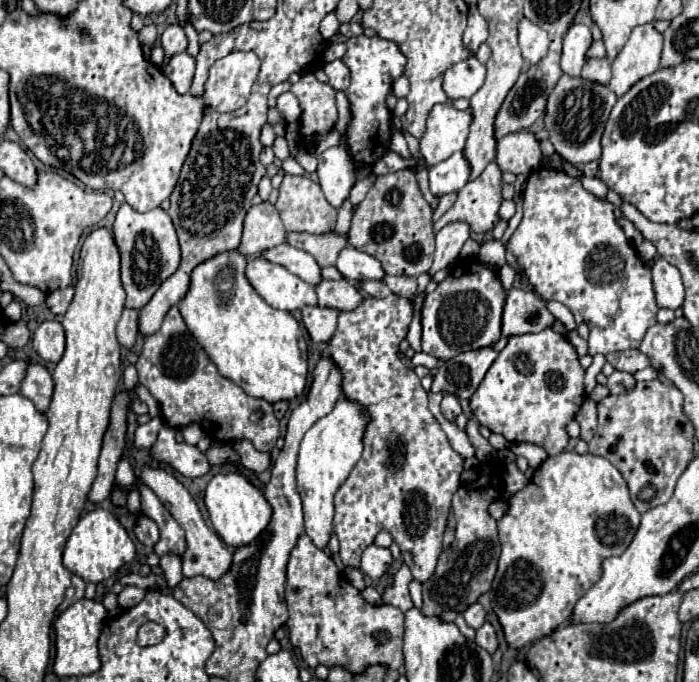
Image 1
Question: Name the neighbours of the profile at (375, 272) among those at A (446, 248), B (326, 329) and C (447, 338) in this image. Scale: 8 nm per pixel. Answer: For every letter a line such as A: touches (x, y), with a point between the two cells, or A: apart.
A: apart
B: apart
C: apart

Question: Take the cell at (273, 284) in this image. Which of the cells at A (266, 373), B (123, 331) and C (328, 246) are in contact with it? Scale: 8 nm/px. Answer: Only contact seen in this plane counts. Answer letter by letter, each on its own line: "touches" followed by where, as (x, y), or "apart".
A: touches (258, 293)
B: apart
C: apart

